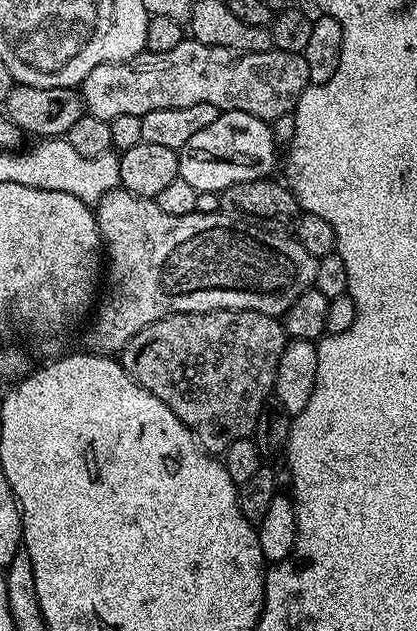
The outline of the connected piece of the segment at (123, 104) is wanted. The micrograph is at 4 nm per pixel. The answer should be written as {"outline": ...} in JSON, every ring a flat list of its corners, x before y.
{"outline":[[183,37,176,49,168,53,145,50,141,55,124,60,123,63,96,65,80,84,85,114,107,121,129,115,147,115,152,109,180,109,188,105,216,105,219,112,243,111,257,119,273,121,291,114,300,101,300,93,311,84,308,77,308,61,305,54,284,53,271,49,264,53,235,53,226,47,204,45,199,39]]}

